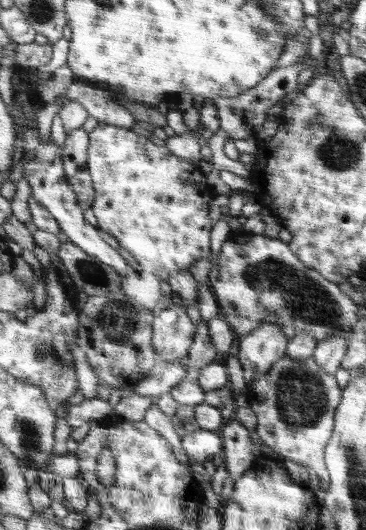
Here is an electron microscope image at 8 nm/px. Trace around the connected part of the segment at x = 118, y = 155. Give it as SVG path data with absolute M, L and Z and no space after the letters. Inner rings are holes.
M99 122L97 127L89 133L89 141L87 170L92 180L92 187L95 190L95 200L92 208L97 217L98 227L111 234L121 248L126 248L135 257L135 260L141 266L141 271L148 271L158 276L160 280L167 281L170 276L182 270L188 270L191 264L195 264L199 260L207 259L210 256L209 232L211 232L212 222L211 216L209 216L209 207L211 201L215 198L215 191L211 187L210 181L207 180L206 174L199 169L196 163L183 160L171 154L171 151L167 147L157 146L151 140L147 140L143 136L137 136L135 132L131 132L131 130L127 130L127 128L120 127L119 125Z

